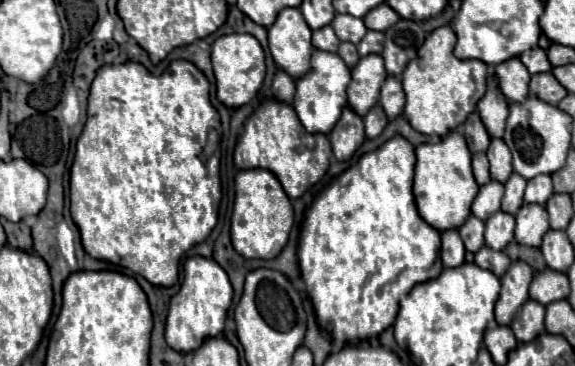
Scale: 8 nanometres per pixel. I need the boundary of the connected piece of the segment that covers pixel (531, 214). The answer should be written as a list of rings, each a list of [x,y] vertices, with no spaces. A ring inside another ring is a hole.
[[[525,204],[517,212],[517,228],[515,228],[515,240],[523,246],[535,246],[539,248],[539,242],[543,240],[543,234],[549,230],[547,212],[539,204]]]

